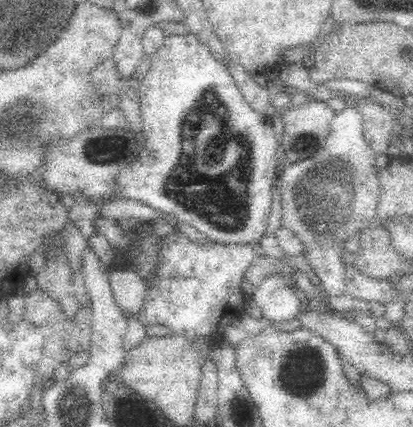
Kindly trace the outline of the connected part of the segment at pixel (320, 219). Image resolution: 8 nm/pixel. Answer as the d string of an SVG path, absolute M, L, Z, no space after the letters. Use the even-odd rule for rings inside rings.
M349 103L343 110L335 111L324 146L314 156L280 166L278 187L282 227L311 248L306 257L316 269L315 274L327 294L344 291L346 266L342 261L343 252L337 248L338 243L340 245L342 240L352 238L360 228L378 224L375 216L375 205L378 204L375 156L362 138L360 115Z

